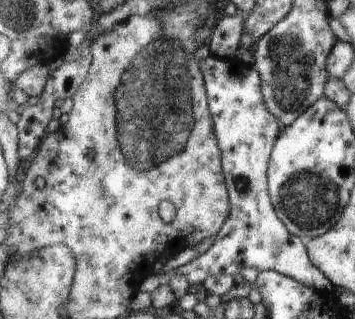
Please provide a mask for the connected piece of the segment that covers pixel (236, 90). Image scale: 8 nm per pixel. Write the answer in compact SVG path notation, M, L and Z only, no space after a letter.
M213 54L201 59L199 67L203 77L207 77L206 97L211 97L211 113L215 113L214 133L219 133L219 145L223 145L222 169L223 173L227 173L226 185L231 185L231 221L222 225L214 243L205 253L163 275L147 277L141 283L141 291L152 292L157 286L168 283L173 273L184 275L190 285L194 285L202 284L209 276L233 276L251 267L258 272L278 271L307 287L332 295L335 287L330 278L310 260L305 241L283 225L269 201L269 153L281 129L262 97L258 70L252 62L241 61L237 57L220 58Z

